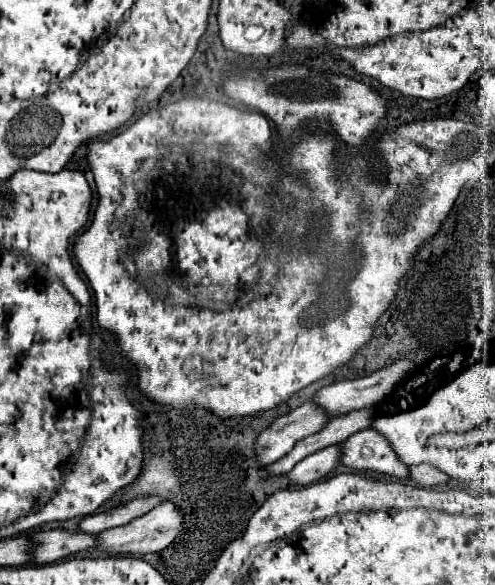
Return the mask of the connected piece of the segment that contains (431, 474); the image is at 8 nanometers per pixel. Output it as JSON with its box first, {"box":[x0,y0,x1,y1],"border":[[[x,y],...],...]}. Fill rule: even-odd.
{"box":[410,463,450,487],"border":[[[430,463],[410,467],[410,479],[422,487],[442,487],[442,485],[448,485],[450,481],[450,477],[444,471],[434,469]]]}

